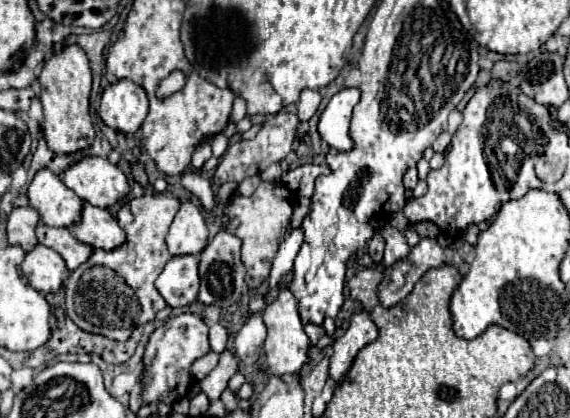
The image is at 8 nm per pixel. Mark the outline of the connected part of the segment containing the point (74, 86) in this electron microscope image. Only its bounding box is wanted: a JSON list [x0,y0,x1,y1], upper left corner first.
[41,45,95,153]

